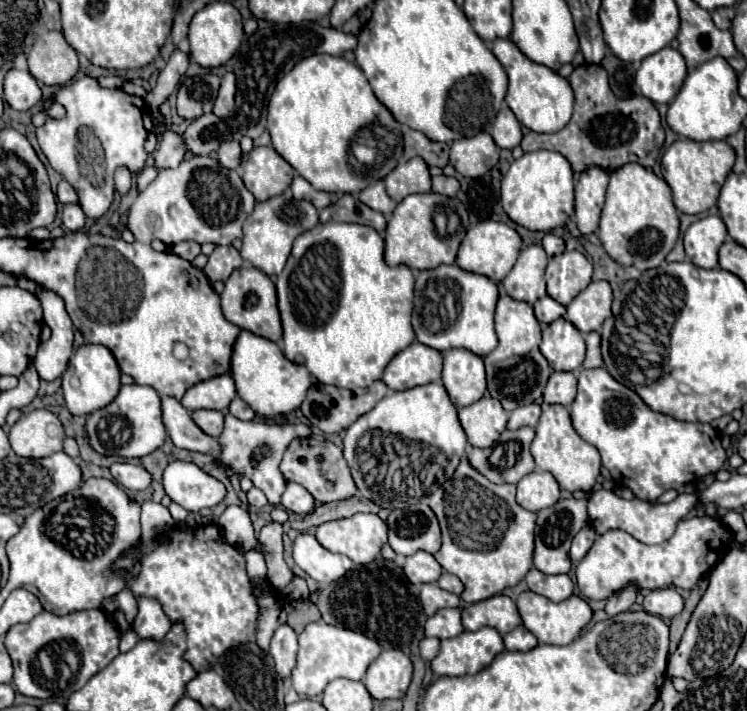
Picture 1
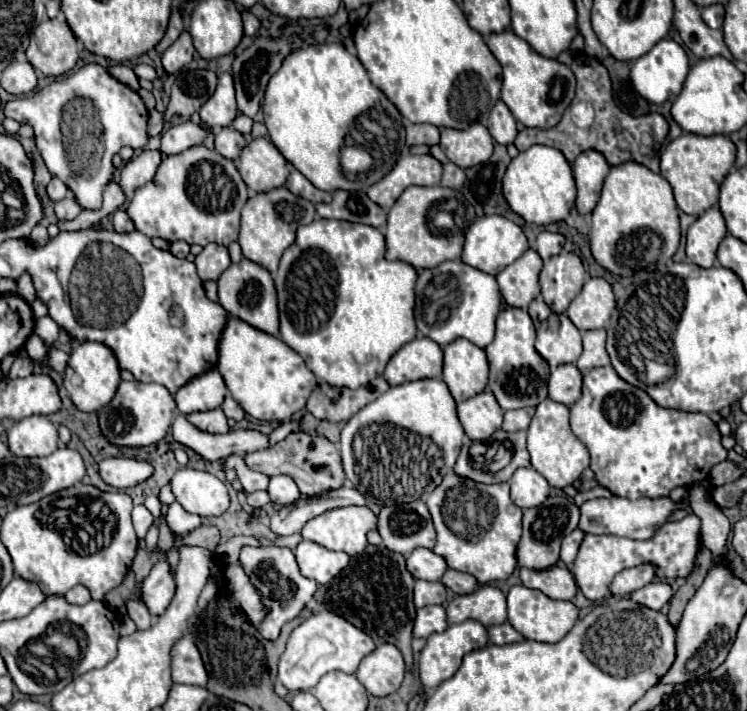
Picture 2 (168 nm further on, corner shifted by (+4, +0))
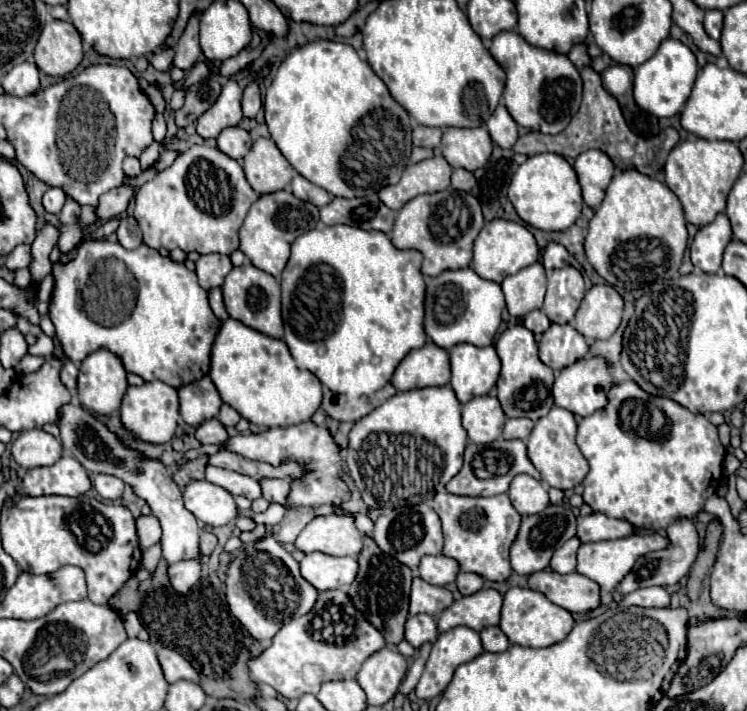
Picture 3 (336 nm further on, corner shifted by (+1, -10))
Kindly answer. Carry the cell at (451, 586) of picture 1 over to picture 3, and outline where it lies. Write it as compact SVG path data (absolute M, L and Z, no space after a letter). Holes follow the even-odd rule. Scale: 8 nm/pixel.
M459 573L455 583L457 583L457 589L461 595L473 595L483 589L483 579L475 573Z

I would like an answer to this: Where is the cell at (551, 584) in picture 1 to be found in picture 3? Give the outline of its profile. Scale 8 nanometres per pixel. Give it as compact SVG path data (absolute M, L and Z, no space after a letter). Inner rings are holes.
M543 569L529 575L529 589L543 593L569 613L585 613L599 607L599 585L581 573L559 575Z

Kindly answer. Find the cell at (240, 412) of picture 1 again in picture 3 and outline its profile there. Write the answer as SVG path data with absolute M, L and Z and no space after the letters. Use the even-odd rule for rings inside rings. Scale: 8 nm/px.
M223 405L223 407L221 407L219 421L221 421L225 427L235 427L235 425L239 423L239 419L241 419L241 415L239 415L233 407L229 407L229 405Z

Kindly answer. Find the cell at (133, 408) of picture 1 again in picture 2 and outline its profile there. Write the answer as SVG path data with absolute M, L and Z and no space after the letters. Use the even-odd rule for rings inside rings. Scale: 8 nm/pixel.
M120 381L114 399L100 409L100 429L104 437L114 445L124 447L144 447L164 439L172 425L172 413L176 409L174 397L164 385L140 383L140 381Z

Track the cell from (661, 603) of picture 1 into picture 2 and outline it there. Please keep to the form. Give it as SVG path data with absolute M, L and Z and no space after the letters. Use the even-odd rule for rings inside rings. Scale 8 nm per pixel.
M654 581L654 583L648 583L648 585L644 585L642 589L634 591L630 597L632 597L636 603L640 603L640 605L646 605L646 607L650 607L650 609L660 611L660 609L672 599L672 589L670 589L668 583L658 583L658 581Z

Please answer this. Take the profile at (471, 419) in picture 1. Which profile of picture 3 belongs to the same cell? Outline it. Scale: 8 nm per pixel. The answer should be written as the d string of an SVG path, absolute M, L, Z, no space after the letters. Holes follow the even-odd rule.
M495 395L473 397L463 405L463 427L473 443L493 443L501 437L505 425L505 413Z

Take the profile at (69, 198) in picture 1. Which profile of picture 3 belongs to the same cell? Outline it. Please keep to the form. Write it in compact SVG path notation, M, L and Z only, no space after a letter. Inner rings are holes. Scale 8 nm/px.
M49 187L49 191L43 195L43 207L55 215L59 215L65 201L67 201L67 195L63 193L63 189L57 189L57 187Z

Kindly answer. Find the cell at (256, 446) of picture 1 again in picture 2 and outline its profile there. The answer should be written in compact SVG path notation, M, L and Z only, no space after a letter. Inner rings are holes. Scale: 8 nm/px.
M228 457L224 459L224 469L234 469L244 491L246 493L252 493L252 491L258 491L258 489L266 489L266 481L268 481L268 475L264 473L256 473L252 469L248 469L248 465L238 459L238 457Z

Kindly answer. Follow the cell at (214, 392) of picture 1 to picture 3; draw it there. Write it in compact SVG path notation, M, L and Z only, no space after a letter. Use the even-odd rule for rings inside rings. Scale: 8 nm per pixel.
M209 377L193 381L179 389L179 413L185 423L201 425L219 415L223 399Z

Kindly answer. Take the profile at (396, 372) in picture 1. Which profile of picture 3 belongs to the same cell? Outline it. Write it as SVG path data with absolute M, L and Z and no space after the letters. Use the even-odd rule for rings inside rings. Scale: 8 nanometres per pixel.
M429 341L427 345L413 349L409 351L409 355L405 355L405 359L393 373L391 385L397 391L411 391L421 387L447 385L449 379L451 369L447 351Z

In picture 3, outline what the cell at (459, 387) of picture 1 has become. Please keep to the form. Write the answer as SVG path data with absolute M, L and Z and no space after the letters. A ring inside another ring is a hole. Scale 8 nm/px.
M459 343L449 349L451 387L461 403L487 395L499 377L501 361L493 347L475 347Z

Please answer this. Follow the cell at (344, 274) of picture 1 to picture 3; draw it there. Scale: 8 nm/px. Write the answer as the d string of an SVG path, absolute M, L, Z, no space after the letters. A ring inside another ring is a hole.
M333 225L333 227L317 227L313 231L307 231L305 235L299 235L293 241L289 263L281 277L281 297L283 297L283 323L285 323L285 337L293 359L301 369L311 371L317 375L317 379L329 387L333 393L343 395L365 395L371 397L375 391L379 391L383 385L389 383L395 367L401 363L401 359L411 351L425 345L425 331L423 331L423 299L425 299L425 281L419 271L421 267L421 253L417 251L399 251L393 247L389 237L381 231L363 231L359 227L349 225Z

